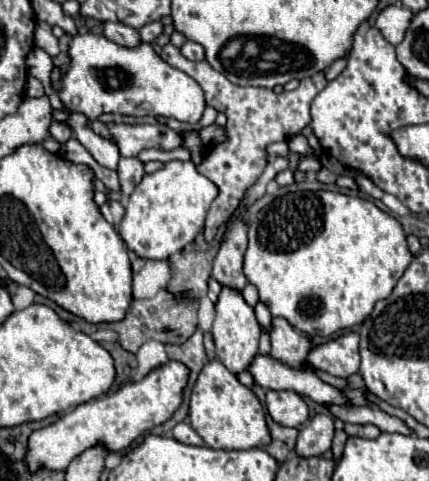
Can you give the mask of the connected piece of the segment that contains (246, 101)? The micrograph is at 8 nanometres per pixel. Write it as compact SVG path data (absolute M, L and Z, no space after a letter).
M172 43L162 47L160 57L184 71L186 75L190 75L194 81L198 81L198 85L202 87L202 91L206 93L206 105L214 107L216 111L222 111L226 115L226 139L222 143L212 143L208 145L202 163L196 165L196 169L206 175L210 181L214 181L220 189L220 195L214 199L214 205L210 205L210 211L206 215L206 227L204 227L204 239L210 243L216 237L216 231L220 225L224 225L224 221L230 217L230 213L238 207L240 199L244 197L246 189L252 187L256 183L256 179L260 177L260 173L266 167L266 147L270 143L278 143L278 141L288 141L290 137L298 135L308 123L310 123L310 103L314 101L314 97L318 95L318 91L322 91L326 87L326 79L324 73L302 79L298 89L294 91L284 91L280 95L276 95L272 89L264 89L264 87L238 87L232 85L222 73L214 71L210 67L210 63L206 61L188 61L178 47L174 47Z

